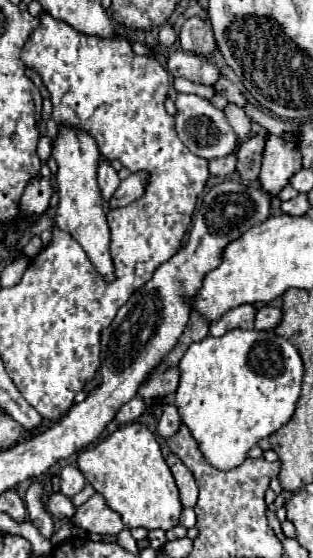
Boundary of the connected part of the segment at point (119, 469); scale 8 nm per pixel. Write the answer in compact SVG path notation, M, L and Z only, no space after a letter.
M133 422L117 428L95 448L81 452L77 464L87 482L101 492L107 506L121 516L127 528L145 528L147 532L161 528L167 532L179 524L179 514L183 510L179 490L161 448L147 426Z

